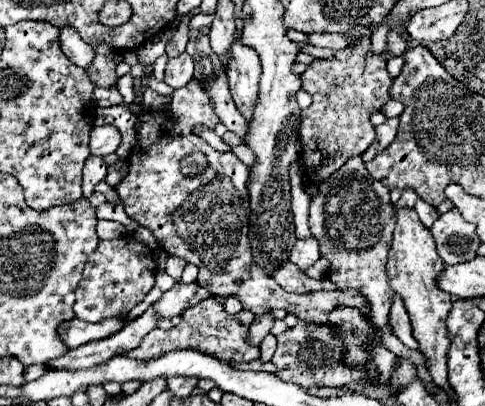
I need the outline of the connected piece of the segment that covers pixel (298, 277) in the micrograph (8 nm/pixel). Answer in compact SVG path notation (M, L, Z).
M286 263L272 277L288 293L312 293L312 291L334 291L336 289L336 285L330 279L326 279L326 277L322 277L322 279L310 279L294 263Z

